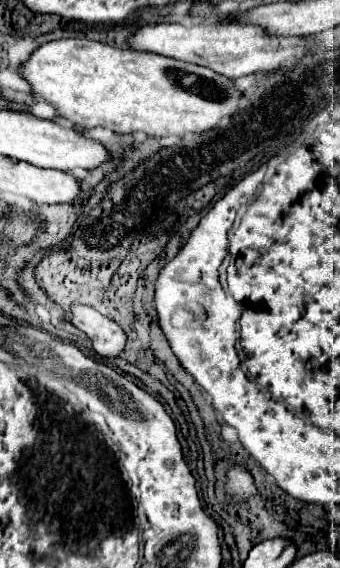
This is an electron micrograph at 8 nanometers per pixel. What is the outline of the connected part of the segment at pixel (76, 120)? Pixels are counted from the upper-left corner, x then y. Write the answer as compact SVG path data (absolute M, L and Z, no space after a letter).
M54 40L46 42L32 52L32 56L22 64L22 78L30 84L34 96L50 102L56 108L56 114L70 120L74 126L84 128L110 128L118 134L144 132L150 136L180 136L182 132L204 132L216 128L222 116L236 114L238 100L242 94L234 88L232 80L214 74L208 68L192 66L174 58L166 58L152 52L138 52L128 48L114 48L94 40Z

